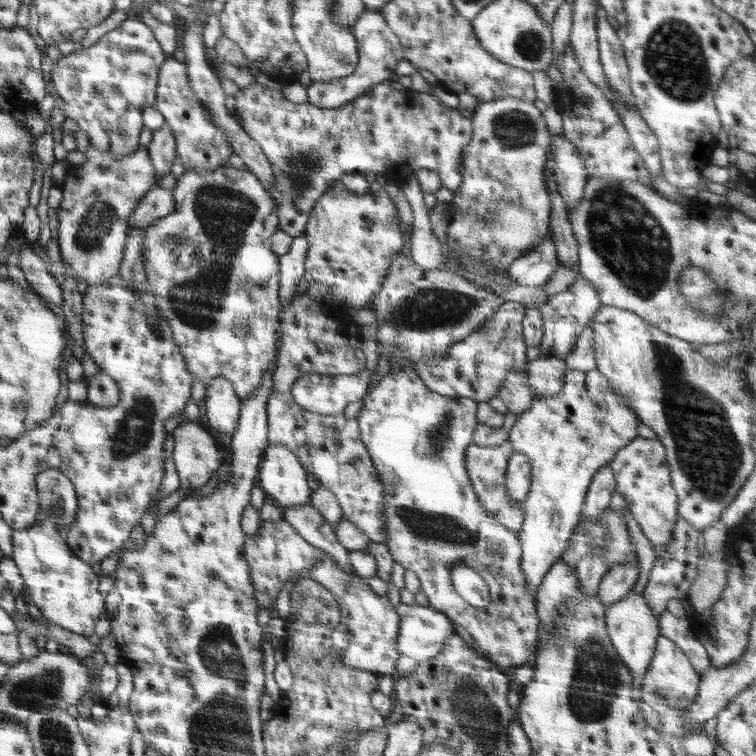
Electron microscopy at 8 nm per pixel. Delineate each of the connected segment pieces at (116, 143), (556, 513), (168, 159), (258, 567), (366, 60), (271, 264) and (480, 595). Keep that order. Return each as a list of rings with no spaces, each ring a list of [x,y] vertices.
[[[135,15],[129,16],[116,29],[103,34],[89,48],[77,47],[71,55],[58,59],[51,70],[51,80],[64,105],[62,108],[66,119],[74,120],[78,129],[86,133],[90,147],[98,151],[110,151],[110,155],[119,158],[130,155],[138,149],[140,133],[144,128],[142,112],[145,107],[155,106],[157,74],[167,57],[152,29]]]
[[[597,368],[587,371],[568,369],[565,378],[558,394],[533,400],[531,407],[515,420],[507,438],[514,452],[523,452],[531,464],[532,484],[528,496],[522,502],[524,520],[517,537],[522,551],[521,571],[532,596],[536,596],[546,572],[565,552],[567,542],[581,520],[581,510],[592,477],[598,469],[609,465],[618,450],[628,444],[630,439],[638,437],[636,427],[640,424],[637,414],[625,402],[619,401],[612,391],[612,383]]]
[[[164,124],[160,130],[154,131],[153,134],[154,138],[147,147],[147,150],[152,161],[152,166],[154,166],[154,188],[160,188],[159,180],[164,175],[172,174],[171,167],[177,155],[174,134],[168,128],[168,124]]]
[[[283,518],[276,522],[261,519],[254,536],[245,535],[244,554],[250,567],[254,599],[258,600],[262,610],[270,611],[270,606],[275,603],[280,591],[293,576],[322,584],[340,606],[340,624],[332,632],[331,640],[333,647],[340,653],[342,663],[378,676],[394,677],[396,662],[400,658],[397,646],[400,618],[386,597],[376,594],[370,586],[360,582],[359,575],[341,569],[334,558],[306,542]]]
[[[366,10],[358,17],[352,29],[359,52],[359,61],[353,73],[333,81],[313,81],[307,86],[309,104],[318,108],[336,109],[352,102],[380,81],[396,78],[396,65],[403,60],[402,45],[399,38],[388,28],[381,13],[378,10]]]
[[[230,164],[220,166],[218,170],[210,170],[208,174],[194,174],[192,170],[186,170],[176,180],[172,196],[174,196],[175,202],[174,212],[167,214],[165,217],[157,218],[144,231],[144,268],[147,280],[154,289],[155,302],[159,306],[157,309],[164,318],[167,318],[172,331],[172,338],[174,338],[175,345],[178,347],[179,353],[186,363],[186,368],[189,370],[192,378],[194,378],[194,381],[198,379],[208,388],[210,383],[214,381],[214,378],[221,374],[224,378],[228,378],[234,393],[241,400],[246,400],[249,396],[255,394],[254,391],[260,387],[265,371],[268,370],[268,367],[277,356],[279,313],[281,312],[279,299],[279,256],[272,251],[272,243],[270,243],[274,232],[279,230],[277,206],[274,199],[269,195],[269,191],[254,174],[250,173],[247,169],[238,170],[238,168],[234,168]]]
[[[459,562],[450,572],[452,587],[464,602],[476,608],[485,608],[490,603],[486,582],[475,570]]]

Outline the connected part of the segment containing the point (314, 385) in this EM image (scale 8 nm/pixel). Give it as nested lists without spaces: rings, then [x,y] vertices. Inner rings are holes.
[[[366,367],[356,375],[338,375],[329,379],[310,373],[293,384],[293,401],[310,413],[337,415],[343,413],[350,402],[363,398],[369,377]]]

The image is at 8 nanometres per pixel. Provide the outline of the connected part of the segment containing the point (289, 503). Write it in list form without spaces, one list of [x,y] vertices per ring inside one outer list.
[[[268,443],[257,475],[260,488],[277,501],[281,510],[300,506],[311,498],[306,470],[285,446]]]

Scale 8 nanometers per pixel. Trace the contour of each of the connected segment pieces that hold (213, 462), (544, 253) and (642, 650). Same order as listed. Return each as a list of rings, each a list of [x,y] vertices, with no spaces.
[[[182,421],[173,429],[172,458],[180,479],[180,487],[204,486],[224,462],[218,453],[215,437],[198,422]]]
[[[550,228],[542,244],[518,257],[507,268],[507,273],[513,278],[513,282],[520,286],[540,286],[553,276],[559,264]]]
[[[633,590],[622,599],[608,606],[605,614],[605,624],[608,632],[608,638],[614,645],[614,650],[622,663],[626,664],[633,675],[634,683],[642,685],[643,676],[646,674],[650,661],[654,655],[658,637],[660,636],[659,619],[654,617],[654,612],[650,611],[650,606],[646,605],[644,594],[636,594]]]

